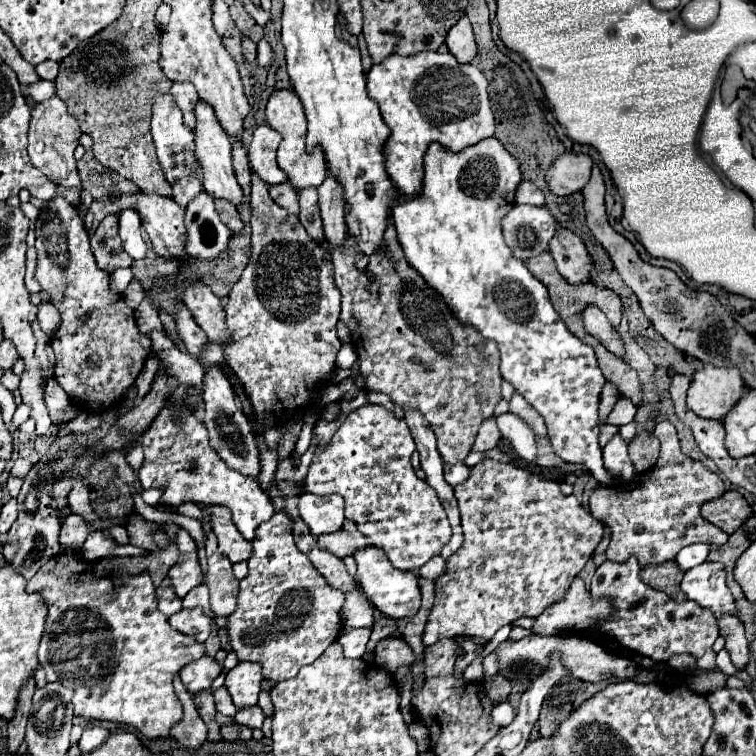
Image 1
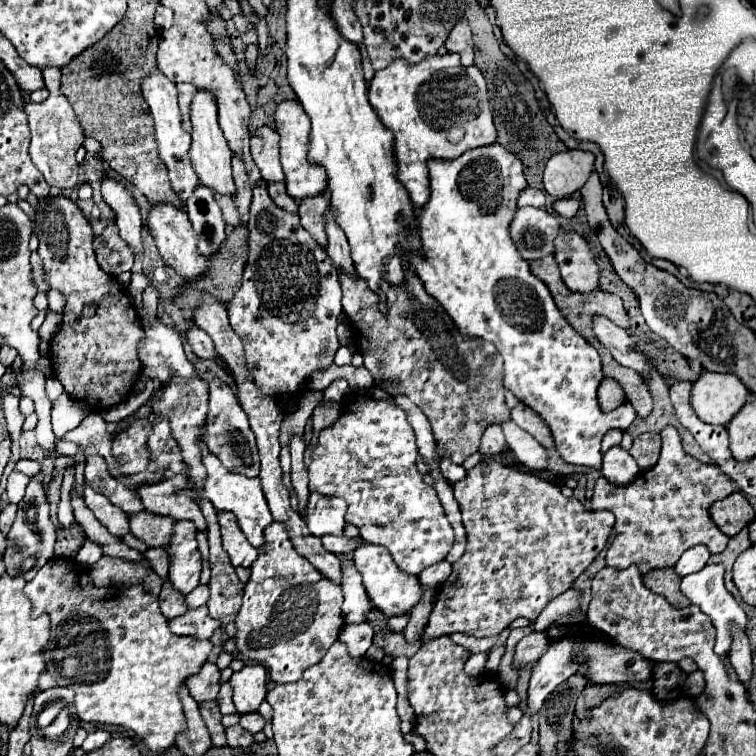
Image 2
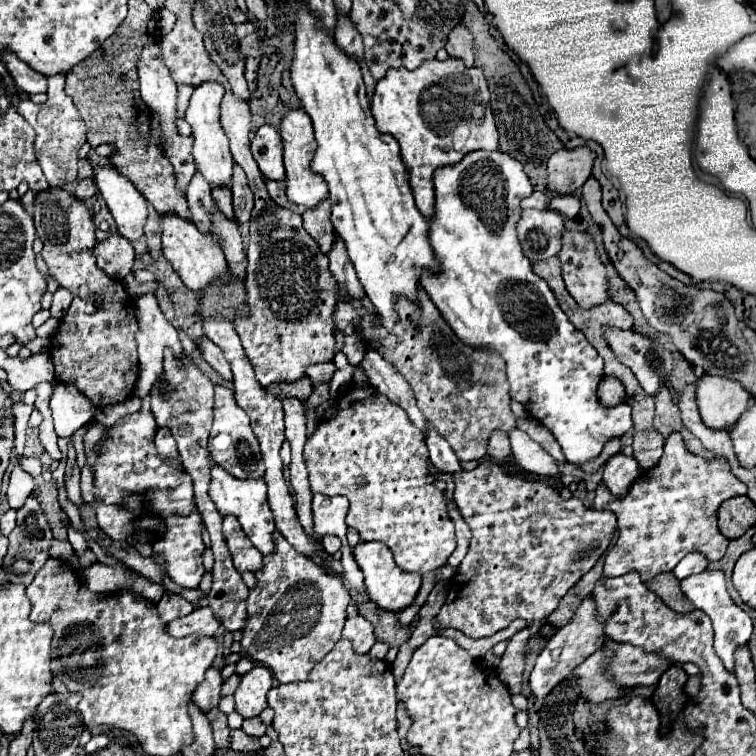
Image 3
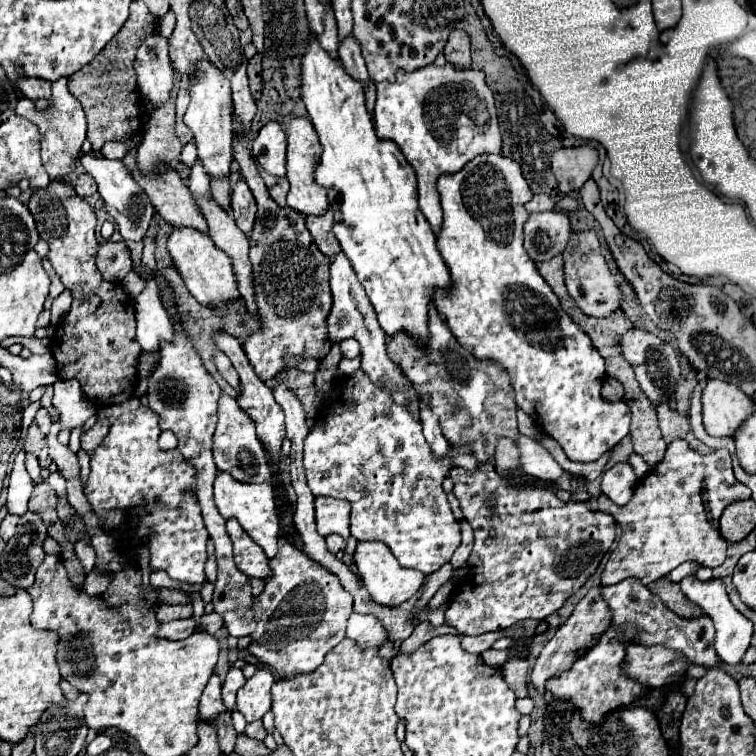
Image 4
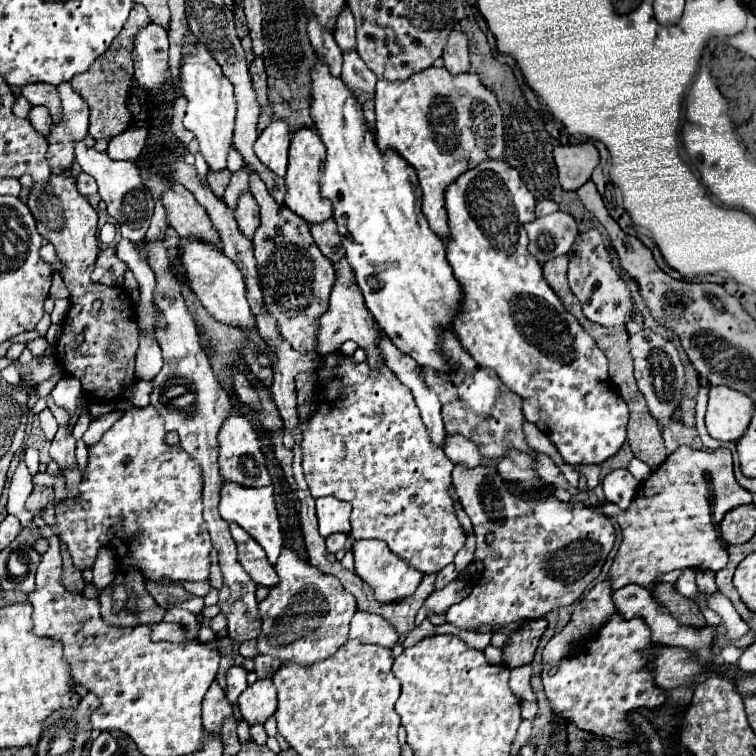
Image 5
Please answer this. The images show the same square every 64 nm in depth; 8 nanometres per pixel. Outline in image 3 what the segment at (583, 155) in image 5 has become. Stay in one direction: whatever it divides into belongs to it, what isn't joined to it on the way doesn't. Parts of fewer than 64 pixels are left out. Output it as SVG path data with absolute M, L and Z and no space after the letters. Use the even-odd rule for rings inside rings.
M588 146L558 150L548 160L548 188L556 194L572 194L590 178L596 154Z

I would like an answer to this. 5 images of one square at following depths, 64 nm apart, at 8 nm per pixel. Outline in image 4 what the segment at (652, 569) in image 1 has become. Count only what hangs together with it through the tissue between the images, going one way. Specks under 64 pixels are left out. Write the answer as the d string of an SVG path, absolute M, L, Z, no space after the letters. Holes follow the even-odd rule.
M660 578L658 582L652 582L648 588L654 596L658 596L680 618L698 618L702 614L700 606L694 606L694 602L690 606L690 600L684 598L680 584L670 582L668 578Z

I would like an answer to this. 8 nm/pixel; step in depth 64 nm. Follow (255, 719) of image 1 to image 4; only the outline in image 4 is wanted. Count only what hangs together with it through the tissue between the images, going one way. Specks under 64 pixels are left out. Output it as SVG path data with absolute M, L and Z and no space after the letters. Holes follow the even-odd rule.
M262 720L250 722L250 724L246 726L246 736L256 738L256 740L264 740L264 738L266 738L266 730L264 730L264 726L262 726Z

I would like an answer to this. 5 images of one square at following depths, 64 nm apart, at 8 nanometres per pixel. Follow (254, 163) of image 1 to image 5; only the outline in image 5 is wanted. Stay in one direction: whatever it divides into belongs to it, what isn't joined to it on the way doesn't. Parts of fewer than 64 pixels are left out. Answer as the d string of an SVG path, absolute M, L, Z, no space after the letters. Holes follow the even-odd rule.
M284 120L272 122L256 140L254 150L262 164L266 164L274 174L284 176L288 164L290 148L290 128Z

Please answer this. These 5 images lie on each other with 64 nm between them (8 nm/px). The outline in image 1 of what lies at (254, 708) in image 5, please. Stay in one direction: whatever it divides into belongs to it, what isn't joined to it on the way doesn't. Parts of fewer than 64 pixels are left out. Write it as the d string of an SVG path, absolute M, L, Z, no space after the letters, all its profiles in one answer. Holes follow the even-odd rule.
M240 662L226 676L226 688L236 704L236 708L248 708L258 704L262 692L262 666L254 662Z

